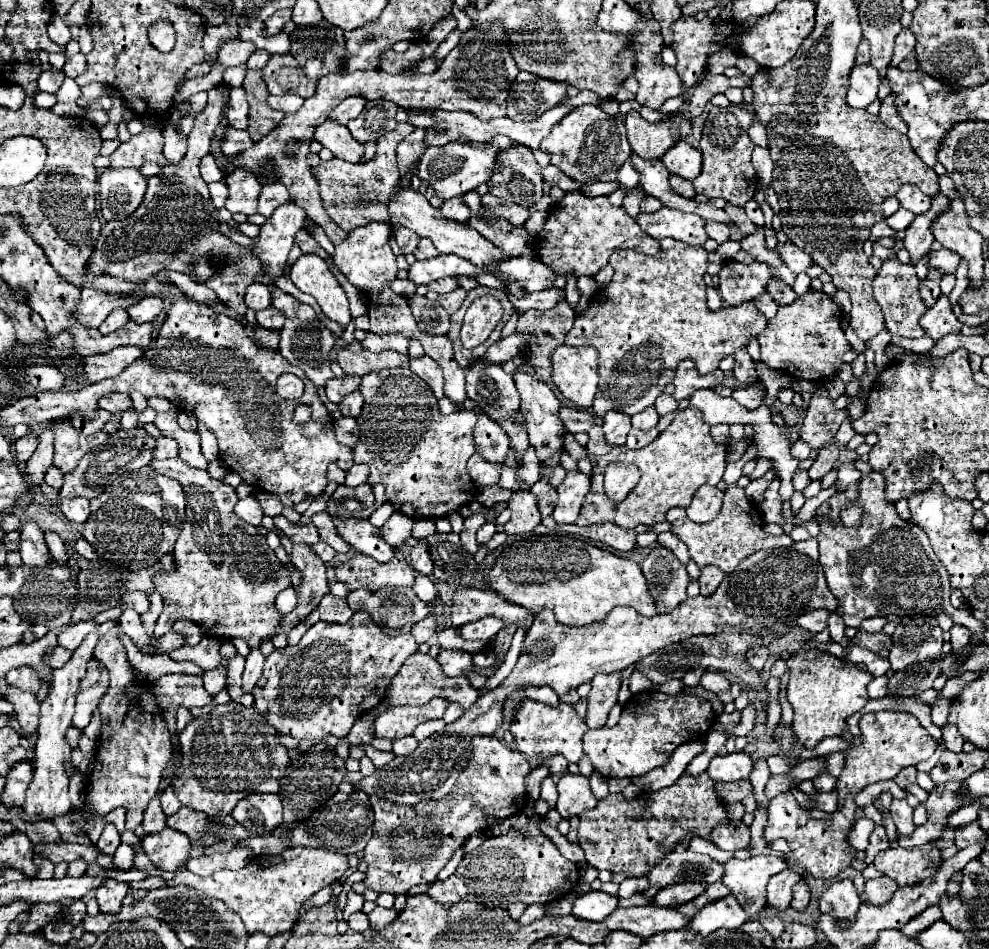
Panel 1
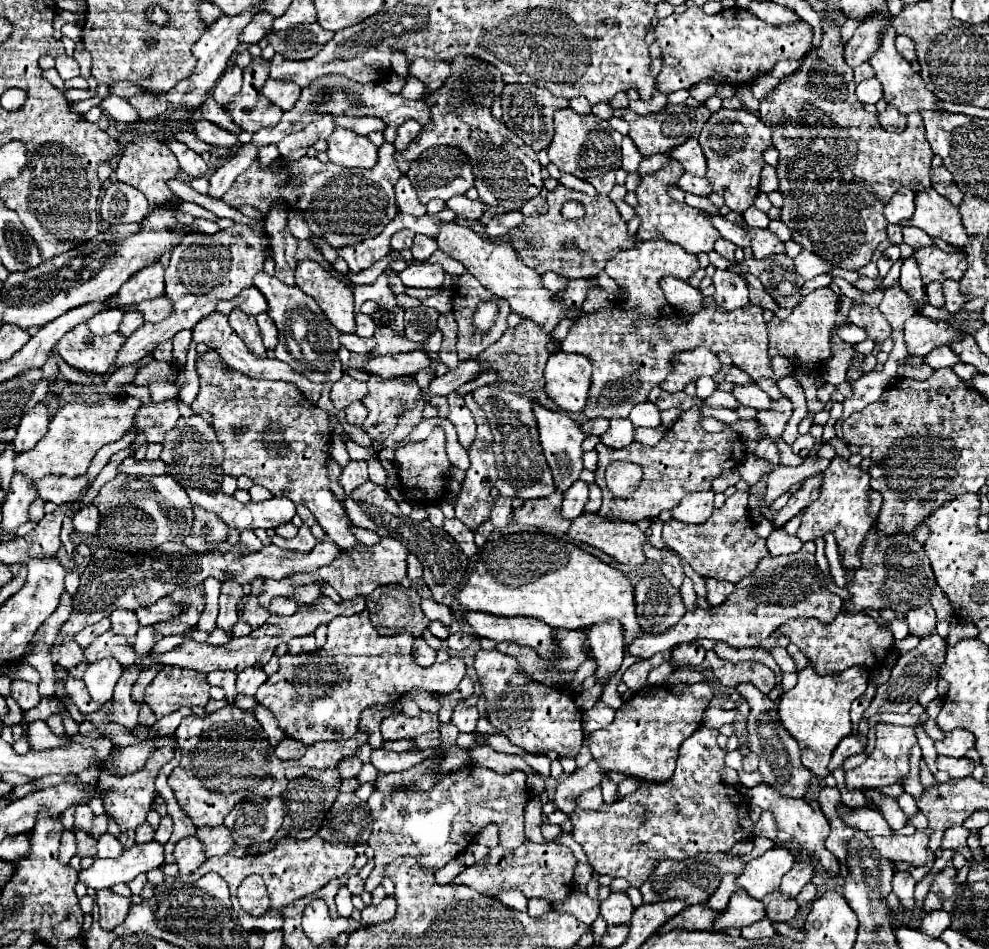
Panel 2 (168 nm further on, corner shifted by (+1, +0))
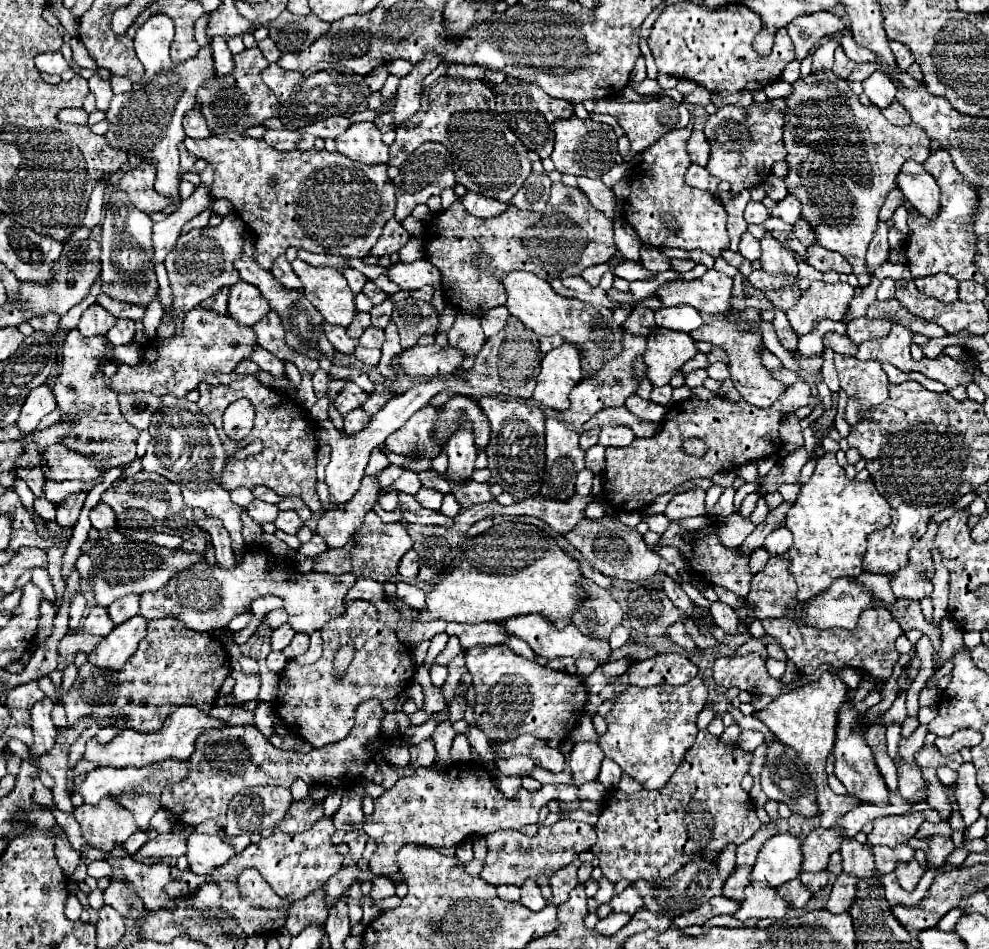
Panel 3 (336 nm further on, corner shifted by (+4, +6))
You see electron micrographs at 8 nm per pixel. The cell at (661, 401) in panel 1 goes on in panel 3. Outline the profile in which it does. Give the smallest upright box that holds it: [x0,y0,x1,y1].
[650,384,672,406]

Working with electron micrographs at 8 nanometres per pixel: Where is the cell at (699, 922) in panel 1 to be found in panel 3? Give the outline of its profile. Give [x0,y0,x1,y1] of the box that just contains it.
[734,882,792,922]

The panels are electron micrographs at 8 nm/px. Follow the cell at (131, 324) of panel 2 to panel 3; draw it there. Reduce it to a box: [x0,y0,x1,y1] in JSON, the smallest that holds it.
[106,320,134,346]

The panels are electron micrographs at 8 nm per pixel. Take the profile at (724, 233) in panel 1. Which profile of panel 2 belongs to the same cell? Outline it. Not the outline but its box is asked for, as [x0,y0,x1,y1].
[715,238,737,264]

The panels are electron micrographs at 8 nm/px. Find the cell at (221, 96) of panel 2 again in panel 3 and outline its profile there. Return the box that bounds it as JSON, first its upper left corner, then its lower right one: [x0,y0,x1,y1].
[210,36,232,76]

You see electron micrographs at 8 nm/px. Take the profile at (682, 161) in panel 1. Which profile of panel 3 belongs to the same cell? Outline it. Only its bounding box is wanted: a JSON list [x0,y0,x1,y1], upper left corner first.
[688,130,710,166]

